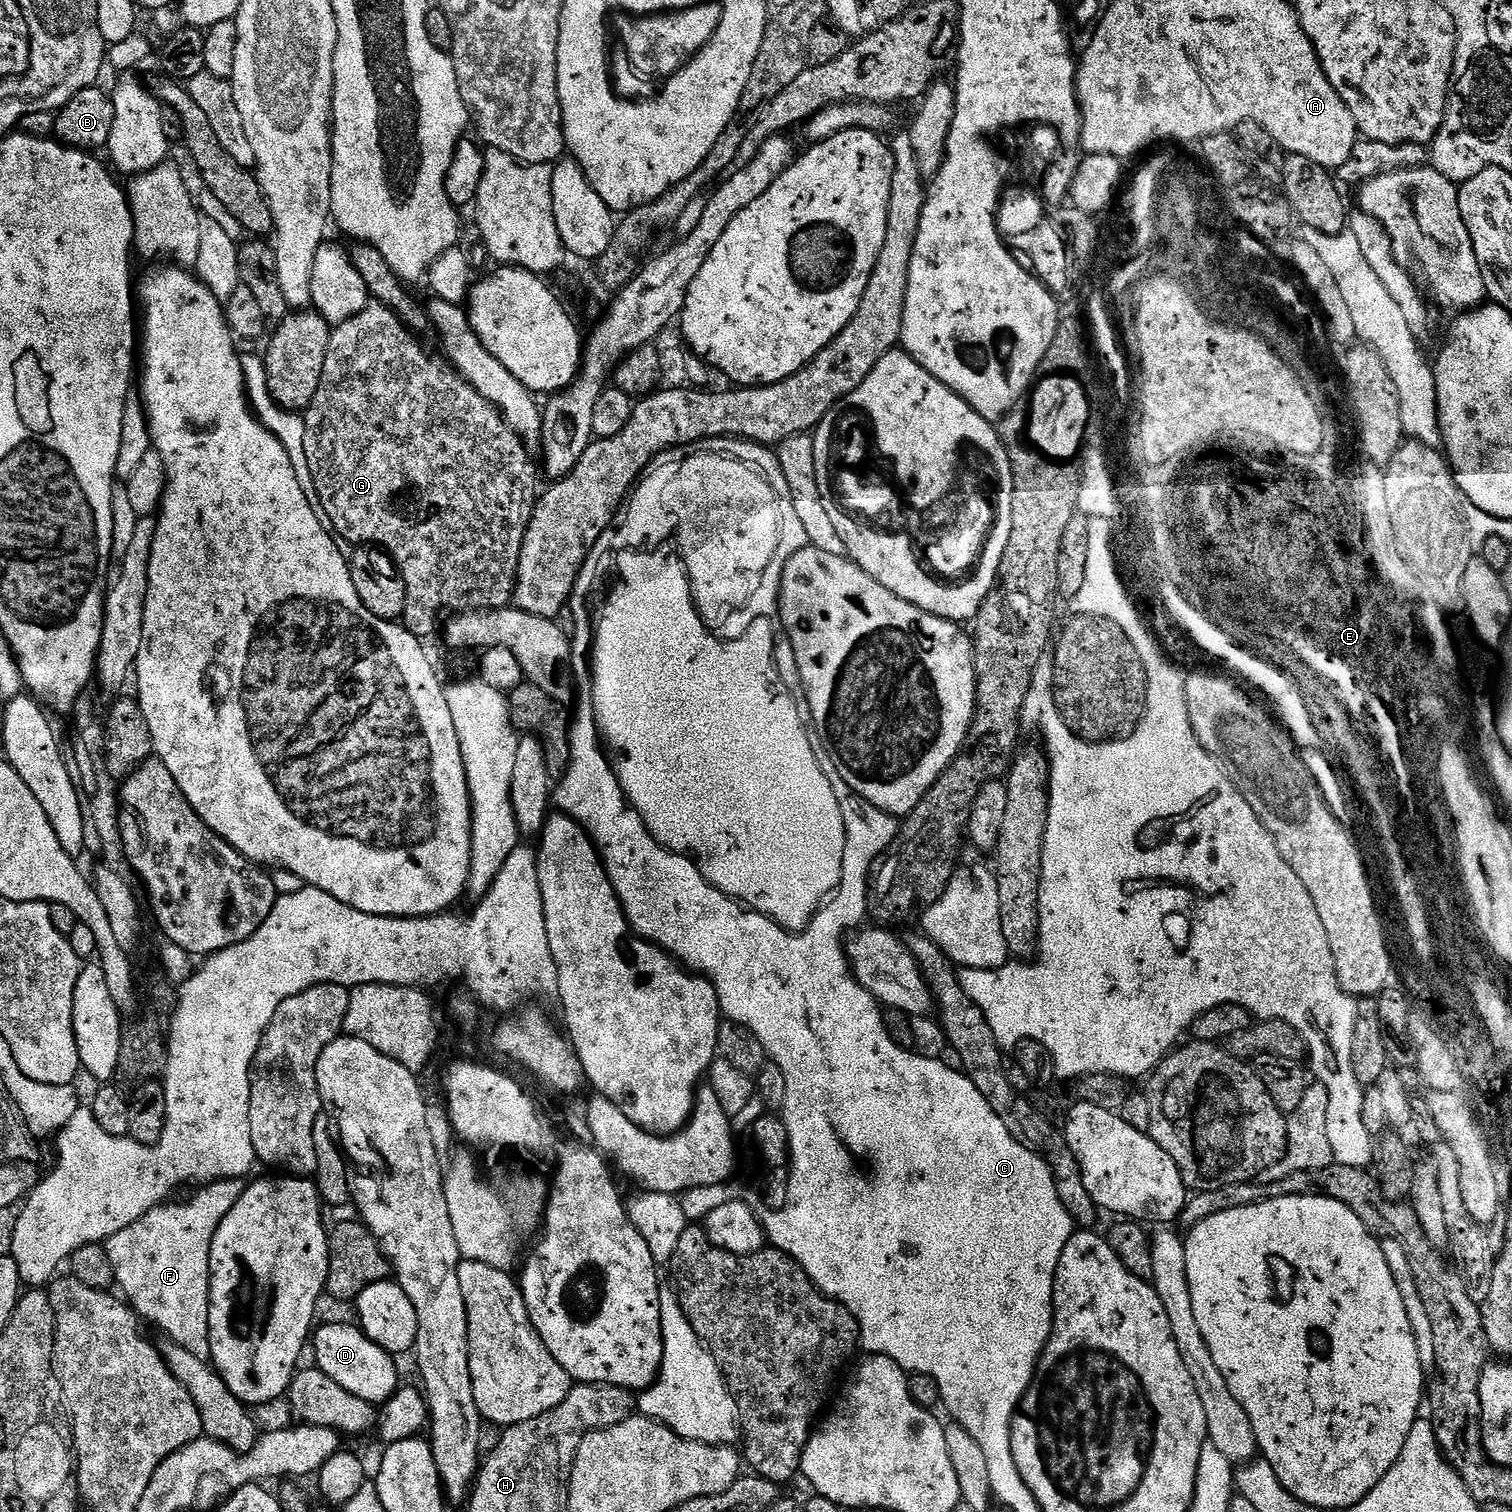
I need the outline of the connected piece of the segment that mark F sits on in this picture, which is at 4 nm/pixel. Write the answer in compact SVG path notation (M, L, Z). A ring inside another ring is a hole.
M218 1180L214 1184L205 1184L197 1191L200 1193L197 1196L190 1197L185 1204L165 1202L160 1207L150 1210L142 1218L138 1218L138 1222L126 1226L126 1230L118 1230L118 1234L114 1234L106 1241L110 1262L114 1262L116 1284L118 1288L121 1288L119 1291L126 1297L127 1303L131 1305L136 1315L143 1318L147 1323L149 1320L150 1323L157 1324L162 1331L170 1335L167 1337L170 1337L175 1343L181 1344L183 1348L190 1350L195 1356L210 1357L210 1246L212 1245L212 1239L222 1222L222 1218L226 1218L226 1214L230 1214L234 1202L238 1202L238 1198L244 1193L244 1190L245 1185L240 1180Z

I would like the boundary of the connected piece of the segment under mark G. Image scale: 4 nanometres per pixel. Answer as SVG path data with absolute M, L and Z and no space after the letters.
M370 302L361 312L354 314L354 318L335 325L330 346L326 350L326 366L322 366L322 378L318 382L318 394L314 394L314 402L310 402L302 415L306 426L306 471L312 475L312 484L316 487L315 499L318 501L319 511L341 541L349 540L349 545L352 546L379 546L391 556L406 586L402 626L410 634L427 638L435 632L437 635L442 624L440 612L490 612L493 608L506 608L513 603L522 538L538 499L538 468L537 465L536 468L532 465L532 460L528 457L531 456L529 449L525 448L516 433L509 430L508 423L500 417L495 404L482 398L482 394L474 390L474 386L467 384L451 364L443 359L435 360L416 341L416 336L417 333L403 324L391 308L375 302Z

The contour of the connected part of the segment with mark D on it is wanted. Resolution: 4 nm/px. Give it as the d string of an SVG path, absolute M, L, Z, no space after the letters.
M319 1325L312 1336L312 1351L316 1356L315 1365L321 1372L333 1378L338 1386L355 1394L373 1406L382 1406L391 1399L400 1386L398 1368L393 1353L385 1351L370 1339L359 1325Z

